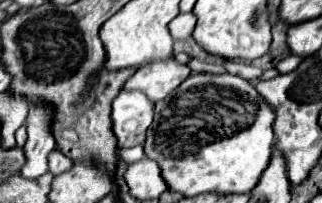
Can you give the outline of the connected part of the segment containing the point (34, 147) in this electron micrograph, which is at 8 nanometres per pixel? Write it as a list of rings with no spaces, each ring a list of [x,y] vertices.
[[[45,102],[29,104],[29,116],[27,116],[27,142],[23,146],[25,150],[25,166],[21,168],[23,178],[39,178],[41,174],[47,174],[47,154],[55,148],[55,140],[51,134],[51,118],[53,108]]]

